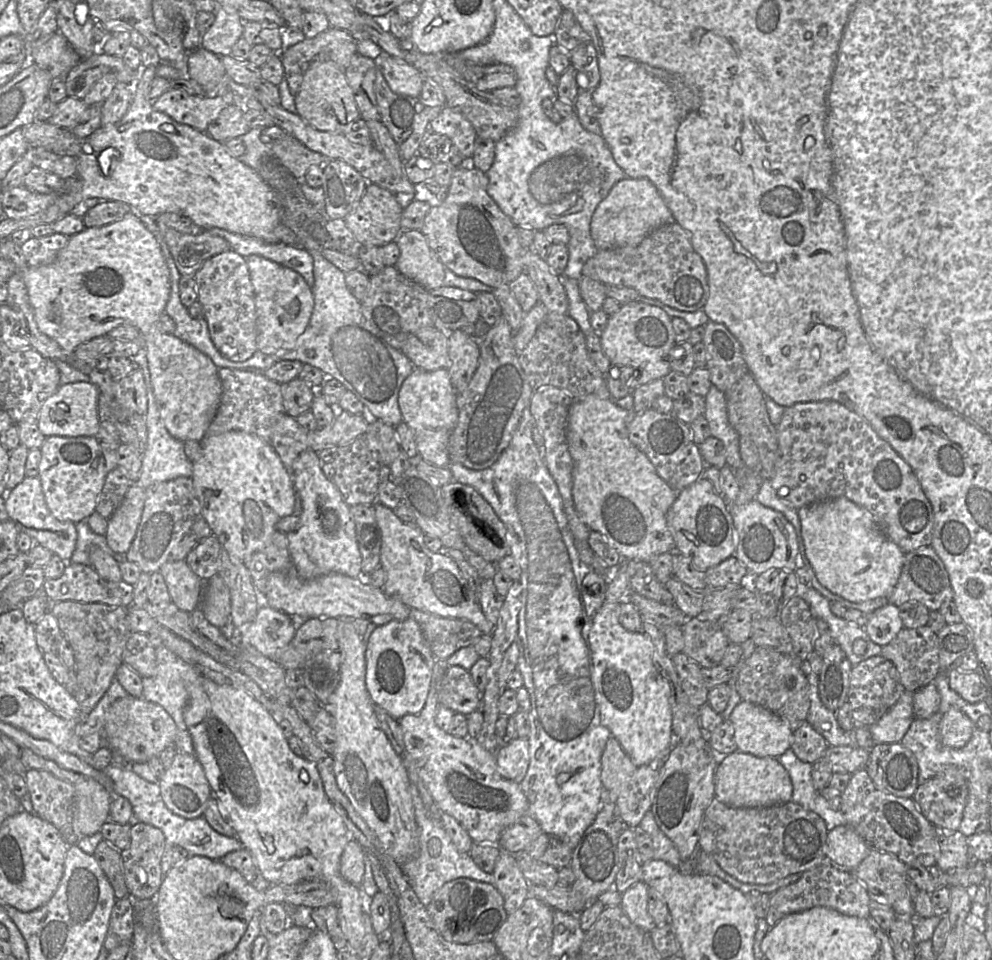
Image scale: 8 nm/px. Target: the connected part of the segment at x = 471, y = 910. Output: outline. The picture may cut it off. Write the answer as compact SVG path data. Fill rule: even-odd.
M462 877L445 883L437 890L426 910L441 937L456 944L492 941L508 917L504 898L494 885Z

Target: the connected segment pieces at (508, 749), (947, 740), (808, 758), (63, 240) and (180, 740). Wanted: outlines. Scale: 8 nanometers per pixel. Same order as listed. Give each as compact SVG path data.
M515 737L497 752L497 771L507 780L518 784L524 779L530 763L527 738Z
M951 708L943 715L939 731L943 745L962 748L972 737L973 723L962 711Z
M806 720L793 731L792 745L796 757L807 763L814 764L822 758L829 745Z
M59 233L41 238L30 238L19 246L19 249L29 267L43 266L55 260L59 251L66 246L68 238Z
M161 644L156 648L156 674L148 678L142 678L142 698L164 708L177 726L177 736L173 745L177 753L195 756L192 737L184 722L184 710L193 686L204 677L196 667L186 663Z

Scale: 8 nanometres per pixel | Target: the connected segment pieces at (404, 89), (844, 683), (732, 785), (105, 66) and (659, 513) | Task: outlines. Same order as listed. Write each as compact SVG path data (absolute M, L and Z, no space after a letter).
M383 50L374 60L394 93L419 97L425 78L413 65Z
M835 643L822 656L819 696L824 706L834 713L847 701L852 667L844 651Z
M736 751L719 757L715 770L715 798L735 808L770 807L791 801L792 783L786 769L776 758L759 758Z
M94 53L81 60L64 77L67 96L83 100L92 86L109 73L114 74L117 83L130 84L137 77L137 71L127 67L120 57Z
M589 394L576 399L568 411L566 438L573 460L572 497L576 511L590 530L597 531L615 548L624 560L649 563L662 553L677 553L667 525L667 513L678 492L656 472L648 457L629 439L631 411L619 407L613 399Z

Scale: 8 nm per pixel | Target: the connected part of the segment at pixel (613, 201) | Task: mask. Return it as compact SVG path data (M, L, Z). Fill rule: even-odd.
M629 178L618 181L598 204L591 220L591 237L598 250L634 246L657 228L675 222L671 210L656 186L647 178Z

